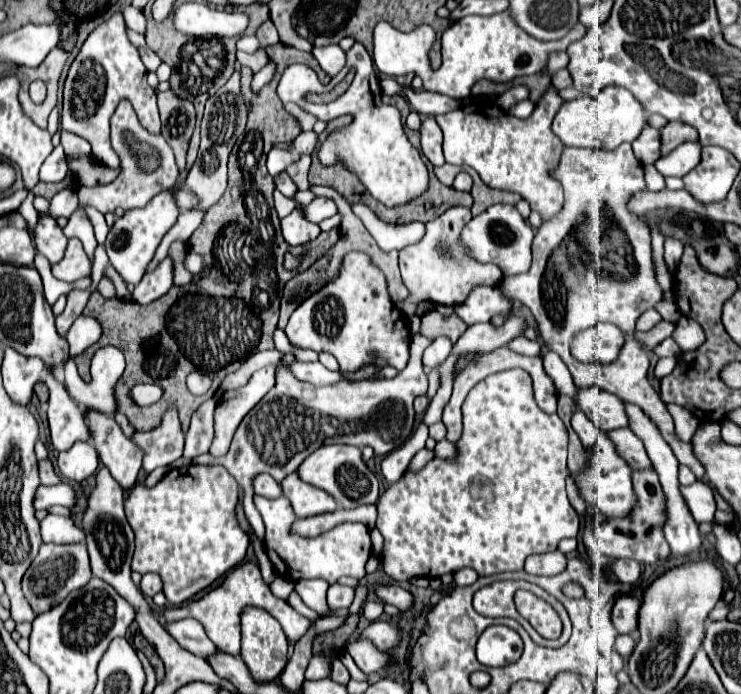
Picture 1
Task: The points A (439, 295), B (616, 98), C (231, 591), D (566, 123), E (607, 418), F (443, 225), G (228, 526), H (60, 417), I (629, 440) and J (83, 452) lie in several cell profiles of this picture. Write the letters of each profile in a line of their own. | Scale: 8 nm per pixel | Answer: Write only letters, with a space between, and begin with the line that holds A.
A F
B D
C
E
G
H
I
J

